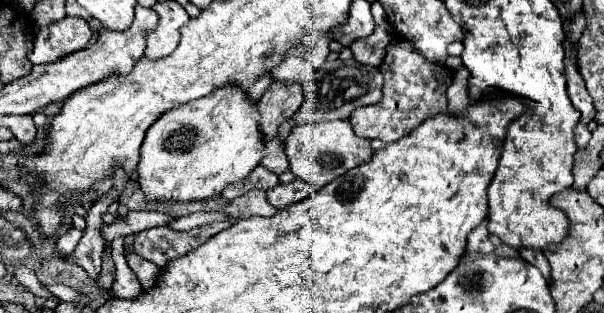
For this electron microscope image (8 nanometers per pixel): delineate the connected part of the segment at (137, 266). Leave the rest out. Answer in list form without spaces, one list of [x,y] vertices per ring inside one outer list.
[[[133,254],[127,256],[127,264],[135,272],[135,276],[137,276],[139,284],[143,286],[143,290],[153,290],[155,288],[157,280],[159,280],[159,274],[161,274],[159,266],[151,264],[151,262],[143,260],[143,258],[137,258]]]

